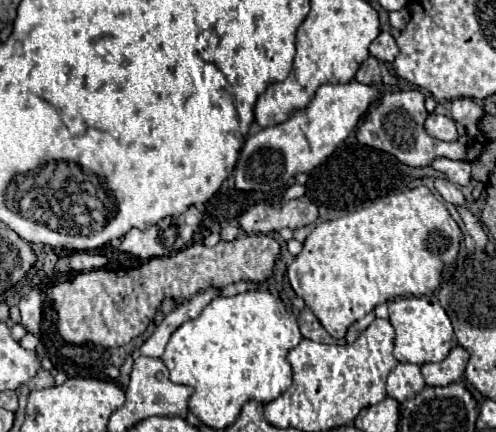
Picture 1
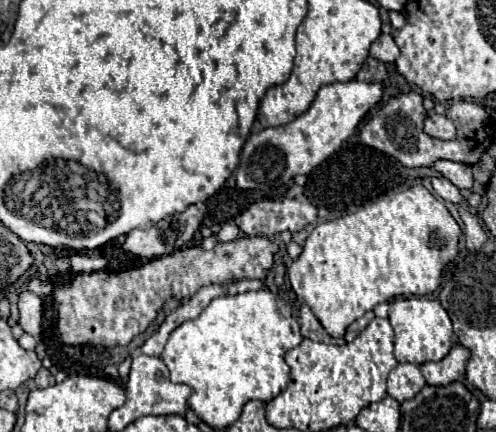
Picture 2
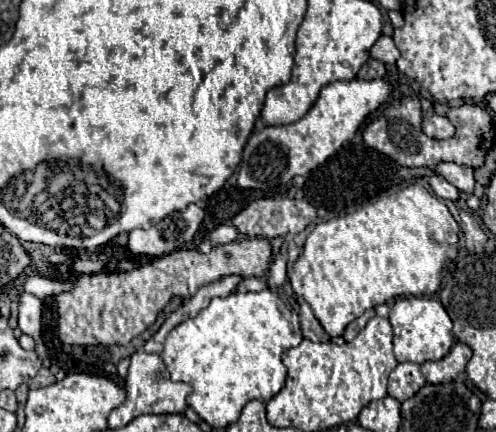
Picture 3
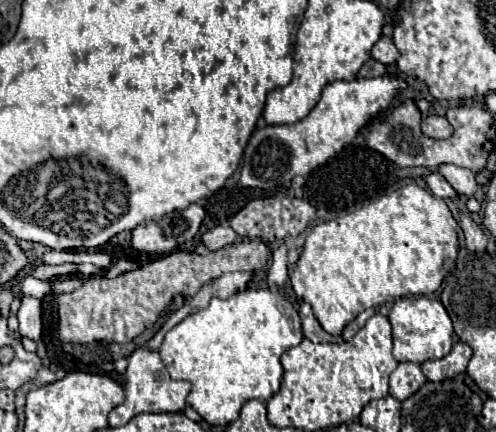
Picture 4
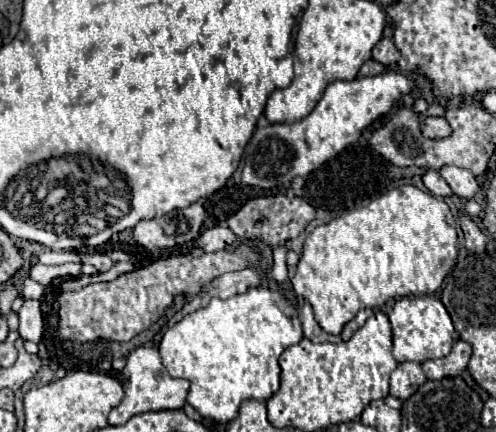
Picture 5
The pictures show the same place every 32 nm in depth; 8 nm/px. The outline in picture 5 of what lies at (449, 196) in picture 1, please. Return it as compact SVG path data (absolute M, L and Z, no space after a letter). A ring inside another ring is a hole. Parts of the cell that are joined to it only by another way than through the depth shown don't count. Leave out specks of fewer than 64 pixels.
M428 170L426 174L424 174L424 184L426 184L426 188L434 194L434 196L442 196L442 198L446 198L446 196L452 196L452 190L450 190L450 186L446 184L446 180L440 176L440 172L436 172L436 170Z

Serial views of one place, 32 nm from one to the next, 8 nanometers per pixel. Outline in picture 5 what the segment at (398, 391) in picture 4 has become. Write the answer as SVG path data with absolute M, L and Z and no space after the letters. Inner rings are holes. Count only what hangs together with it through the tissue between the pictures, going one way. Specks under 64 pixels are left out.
M402 362L398 368L390 374L390 394L398 400L410 398L422 384L426 382L426 376L418 362Z

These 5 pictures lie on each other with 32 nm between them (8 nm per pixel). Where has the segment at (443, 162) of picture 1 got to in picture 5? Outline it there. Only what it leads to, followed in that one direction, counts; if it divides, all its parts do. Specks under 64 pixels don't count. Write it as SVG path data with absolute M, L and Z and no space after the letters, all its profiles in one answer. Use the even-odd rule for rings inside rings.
M444 166L444 168L440 168L440 174L450 184L454 194L460 196L460 198L466 198L466 200L472 198L480 188L470 170L464 170L464 168L458 168L458 166Z

